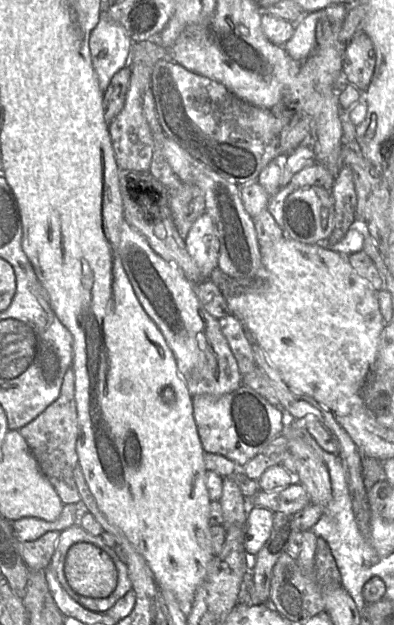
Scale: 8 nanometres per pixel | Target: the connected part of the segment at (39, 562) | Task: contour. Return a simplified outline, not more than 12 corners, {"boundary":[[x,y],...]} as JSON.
{"boundary":[[58,531],[20,542],[17,550],[29,570],[50,563]]}

